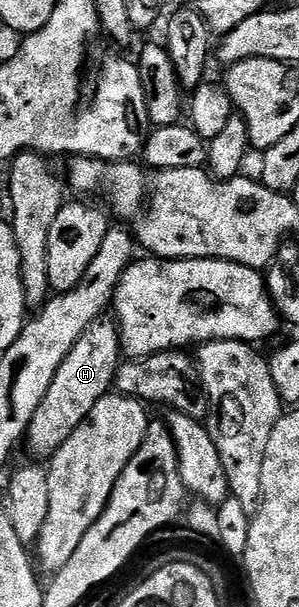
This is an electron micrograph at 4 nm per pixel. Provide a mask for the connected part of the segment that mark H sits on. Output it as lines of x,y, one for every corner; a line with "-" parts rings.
100,321
91,323
85,333
73,345
69,357
61,361
57,373
53,377
53,385
49,385
49,393
41,401
37,413
33,413
33,421
29,425
26,438
31,439
31,451
35,455
50,457
57,448
93,413
93,405
101,401
112,390
115,374
121,362
119,346
119,329
114,322

